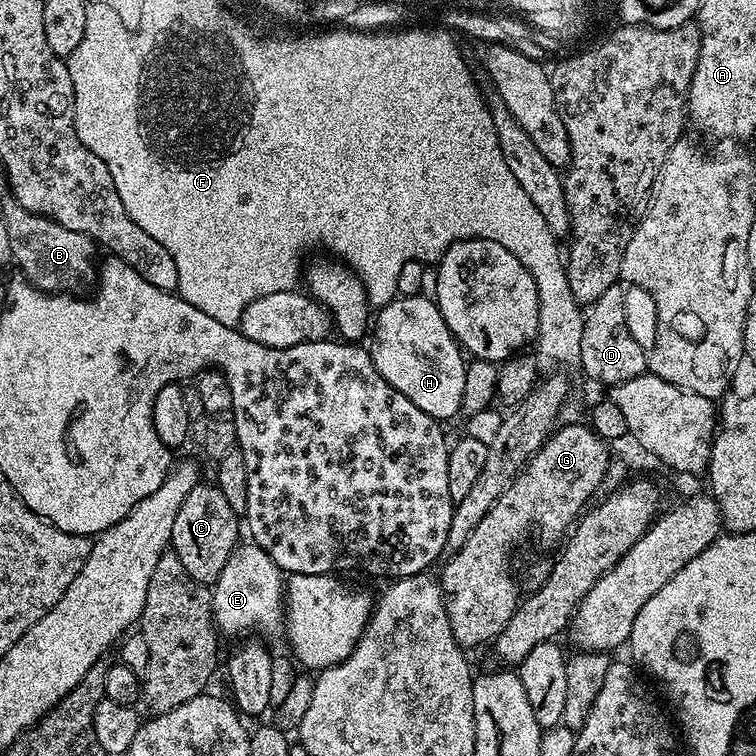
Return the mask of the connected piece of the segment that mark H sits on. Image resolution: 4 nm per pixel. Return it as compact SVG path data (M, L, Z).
M424 294L397 296L386 307L379 309L375 313L374 327L370 332L370 351L378 374L382 374L390 387L398 390L398 394L406 394L406 398L410 398L418 410L426 410L426 414L434 419L447 422L455 412L461 411L462 390L466 386L466 356L452 337L446 322L440 318L440 307L435 299L428 297L427 300L426 297Z

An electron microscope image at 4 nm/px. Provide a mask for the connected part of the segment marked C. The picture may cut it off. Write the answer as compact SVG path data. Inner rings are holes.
M201 482L182 498L182 507L178 509L178 518L174 518L171 551L175 552L178 562L186 566L186 574L198 583L211 586L216 583L218 574L222 574L222 566L230 558L232 551L238 547L242 536L242 520L234 510L230 510L230 502L226 502L226 494L212 482Z

